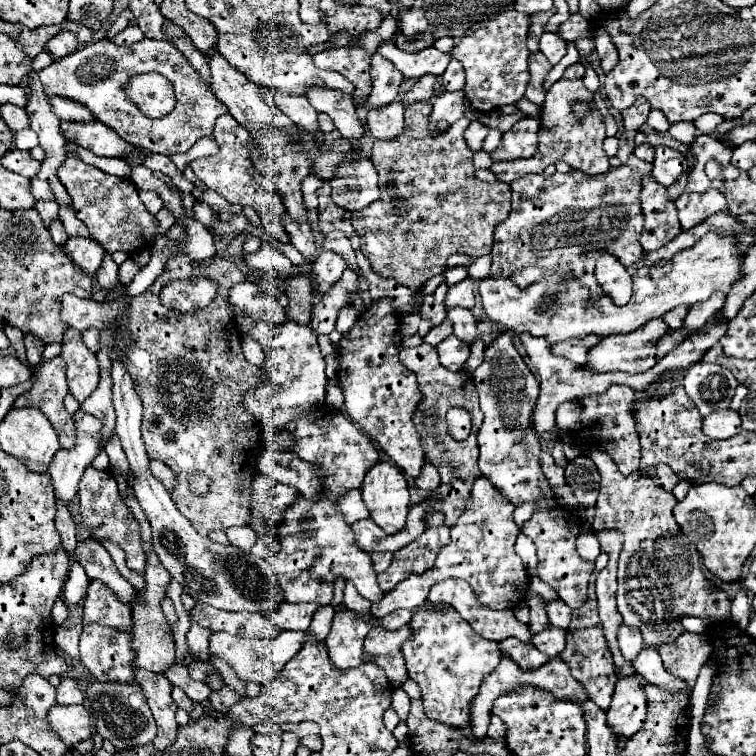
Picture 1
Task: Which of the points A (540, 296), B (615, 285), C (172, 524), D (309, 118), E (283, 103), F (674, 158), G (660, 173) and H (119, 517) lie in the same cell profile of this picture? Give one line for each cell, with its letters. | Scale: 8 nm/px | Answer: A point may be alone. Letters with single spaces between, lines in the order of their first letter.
A
B
C
D E
F G
H

